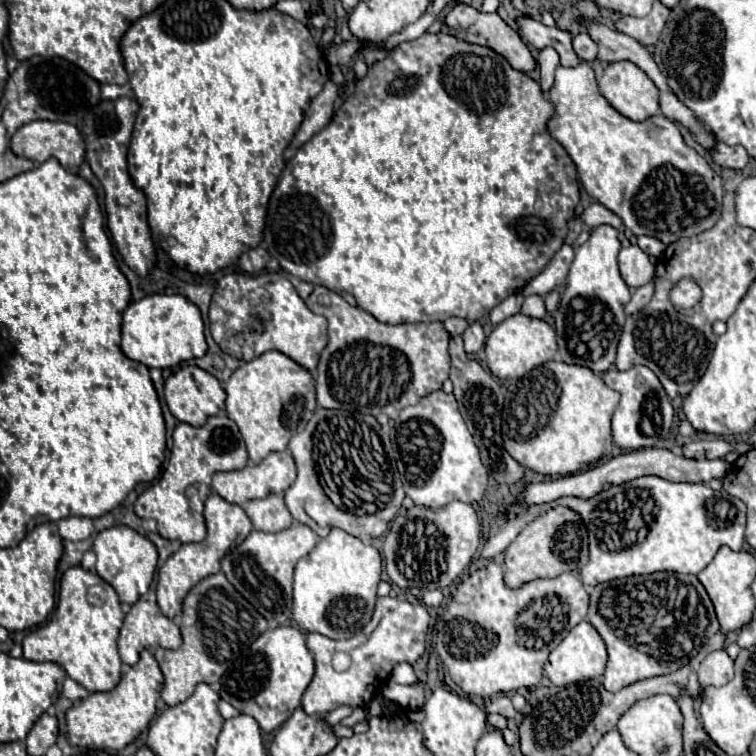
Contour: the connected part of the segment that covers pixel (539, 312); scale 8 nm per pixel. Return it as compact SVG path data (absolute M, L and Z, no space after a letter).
M526 297L522 303L522 313L528 317L536 317L536 319L544 319L546 311L546 303L544 297Z

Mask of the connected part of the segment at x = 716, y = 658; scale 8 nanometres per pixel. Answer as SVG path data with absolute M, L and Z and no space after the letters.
M724 649L712 651L698 669L698 681L702 687L708 685L726 685L732 679L734 673L734 661L728 657Z

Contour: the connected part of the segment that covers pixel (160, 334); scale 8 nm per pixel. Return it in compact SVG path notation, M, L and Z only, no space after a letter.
M146 295L140 301L132 301L122 315L122 343L120 343L120 347L126 353L126 357L130 357L146 367L158 367L158 369L174 367L182 361L202 357L206 353L208 345L204 339L204 323L200 317L200 309L182 295Z

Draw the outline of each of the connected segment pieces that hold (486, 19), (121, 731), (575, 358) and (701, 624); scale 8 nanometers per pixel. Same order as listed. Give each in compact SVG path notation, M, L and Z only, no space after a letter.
M456 3L454 9L450 9L450 13L444 17L444 23L452 31L452 35L456 35L468 43L476 43L476 45L484 45L484 47L494 49L518 71L532 71L536 65L526 43L520 39L520 35L508 23L504 23L504 19L498 13L484 13L484 11L478 11L466 3Z
M150 651L140 653L140 661L130 667L128 673L122 675L120 683L106 693L90 693L80 703L72 705L66 711L68 725L68 741L70 745L80 747L110 747L124 749L132 743L142 731L146 731L150 719L156 713L156 701L164 687L162 671Z
M598 225L596 229L590 231L590 237L584 245L578 247L574 261L570 265L566 289L562 291L562 299L558 309L552 313L554 315L554 327L558 335L558 353L564 363L574 363L574 365L584 365L590 367L594 373L604 373L614 365L616 359L616 345L626 321L624 315L624 305L630 301L630 291L624 279L620 277L618 271L618 257L620 251L620 241L618 241L618 231L612 225Z
M660 571L652 575L632 575L624 579L614 579L600 583L590 593L588 621L600 633L608 649L608 665L604 671L604 687L608 691L620 691L622 687L636 683L640 679L666 675L684 667L692 657L698 655L700 647L720 629L714 605L698 581L696 575L676 575L670 571Z

